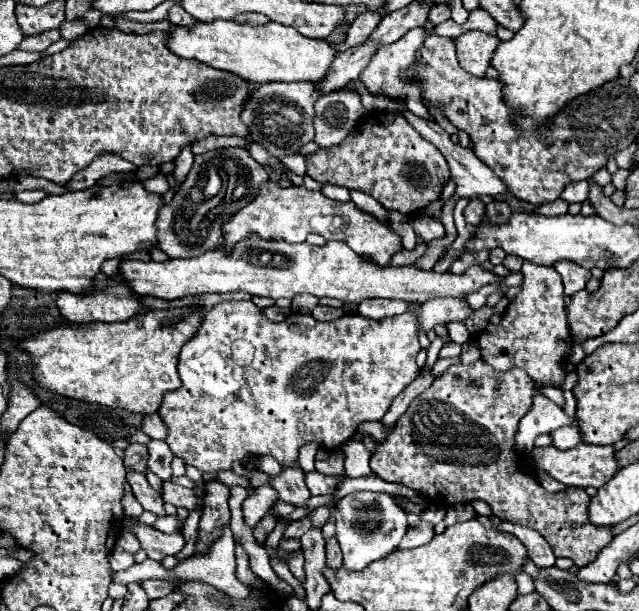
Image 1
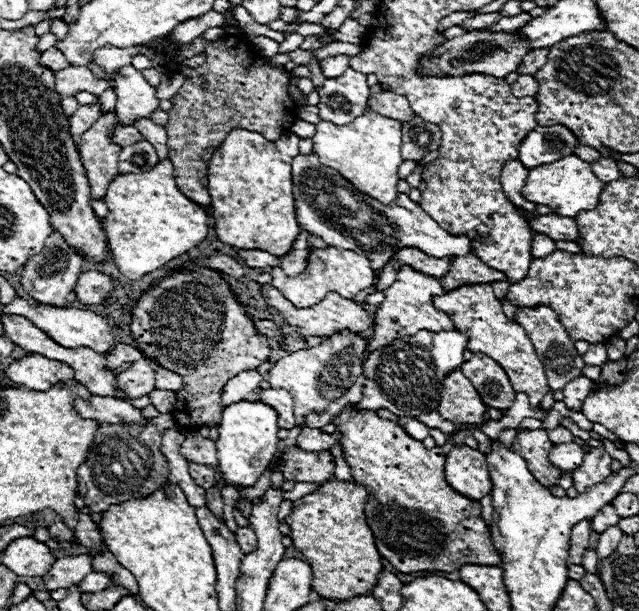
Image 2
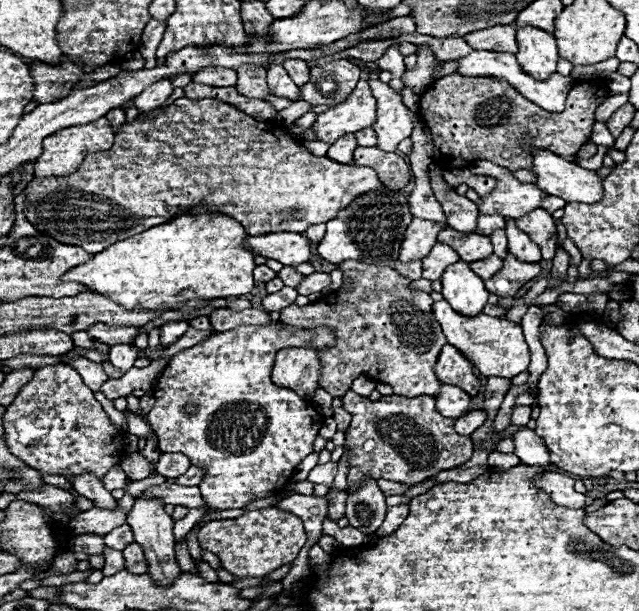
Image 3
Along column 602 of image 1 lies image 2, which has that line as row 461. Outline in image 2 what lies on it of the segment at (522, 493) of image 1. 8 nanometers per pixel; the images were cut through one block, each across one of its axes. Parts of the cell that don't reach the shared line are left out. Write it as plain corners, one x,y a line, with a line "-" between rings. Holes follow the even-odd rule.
520,430
516,436
516,442
512,444
514,452
520,452
524,460
528,462
530,472
548,488
550,484
556,484
560,470
552,468
548,464
548,452
554,444
548,438
546,430

